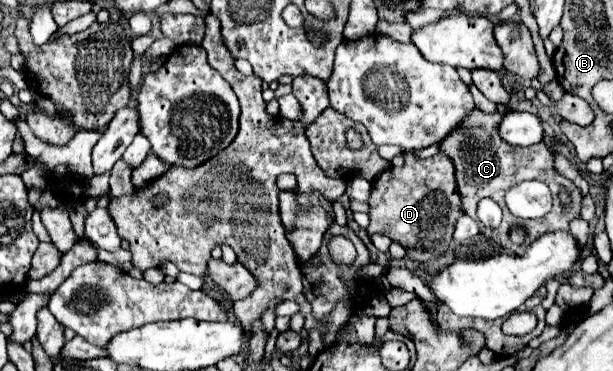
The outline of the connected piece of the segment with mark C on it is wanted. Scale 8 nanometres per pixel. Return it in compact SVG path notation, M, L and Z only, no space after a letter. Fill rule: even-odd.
M507 106L505 112L495 110L491 114L481 112L479 108L473 108L473 112L469 112L469 116L465 116L465 124L461 124L461 128L455 128L455 132L449 132L447 140L439 144L439 152L449 156L453 160L455 172L457 172L457 192L461 194L461 210L465 214L469 214L473 220L477 220L477 204L481 198L491 198L495 200L501 208L503 208L503 220L499 224L499 228L485 228L481 224L481 232L495 240L497 244L501 244L505 250L513 252L513 254L523 254L527 250L527 246L537 240L541 234L545 232L553 232L553 230L567 230L569 222L573 218L579 218L579 210L581 210L581 194L579 190L573 186L571 180L567 180L565 176L561 176L553 162L555 162L555 154L547 148L547 144L535 144L535 146L511 146L505 140L501 140L499 136L499 124L505 118L505 114L509 114L511 108ZM523 180L541 180L549 186L551 194L553 194L553 208L545 218L537 218L537 220L525 220L525 222L517 222L517 218L513 218L505 204L503 204L503 192L507 192L511 186L515 186L517 182ZM565 188L571 196L571 204L563 206L559 200L559 190ZM511 226L521 226L525 228L525 242L513 244L509 238L509 230Z

